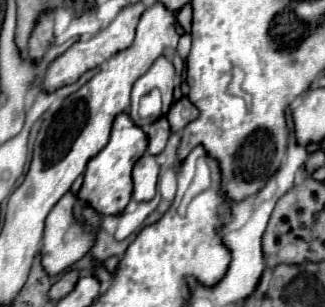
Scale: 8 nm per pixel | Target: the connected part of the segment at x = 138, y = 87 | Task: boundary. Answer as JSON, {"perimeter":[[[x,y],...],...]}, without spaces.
{"perimeter":[[[159,57],[145,75],[141,75],[131,91],[131,111],[129,117],[135,121],[135,125],[143,125],[141,117],[137,115],[137,107],[139,107],[139,99],[143,95],[147,95],[149,91],[153,91],[155,87],[159,87],[159,91],[163,93],[163,115],[167,115],[171,103],[173,103],[173,89],[175,89],[175,69],[173,63],[167,57]]]}

